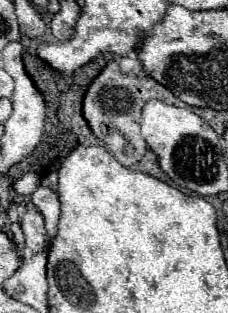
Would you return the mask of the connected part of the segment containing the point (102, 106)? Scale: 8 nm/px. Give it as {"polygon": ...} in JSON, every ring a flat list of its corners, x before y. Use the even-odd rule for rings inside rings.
{"polygon":[[110,59,102,73,92,81,86,97,84,97,84,117,88,119,92,131,98,139,104,141,104,145,110,149,110,153,126,167,132,167,138,163,146,153,146,141,140,133,140,119,142,119,142,107,150,99,160,101,176,101,174,93,160,85,154,77,148,77,148,73,140,77,128,77,120,71,118,63]]}

